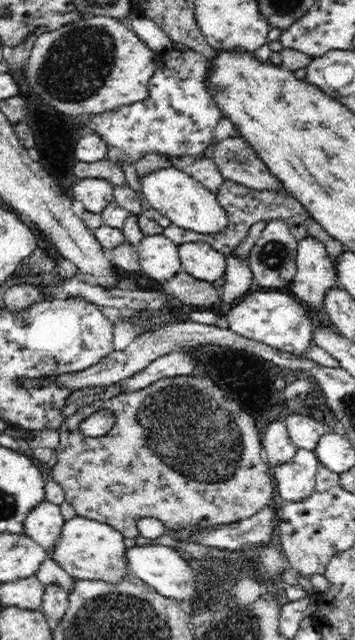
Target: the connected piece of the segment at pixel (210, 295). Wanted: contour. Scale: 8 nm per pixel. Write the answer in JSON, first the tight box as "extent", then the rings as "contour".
{"extent":[164,270,219,306],"contour":[[[181,270],[174,277],[168,278],[164,286],[166,290],[182,303],[195,306],[211,306],[219,298],[219,293],[212,283],[193,278]]]}

